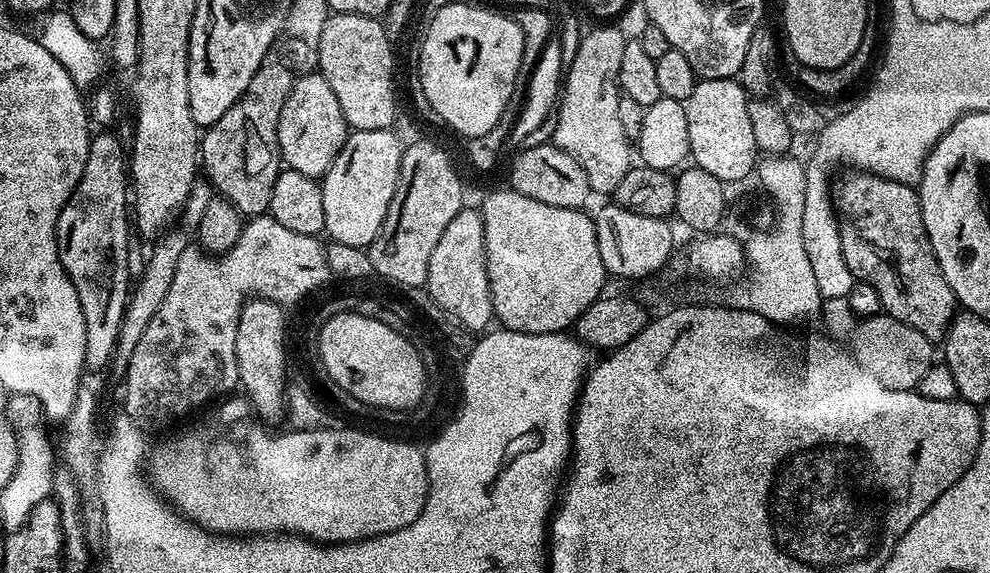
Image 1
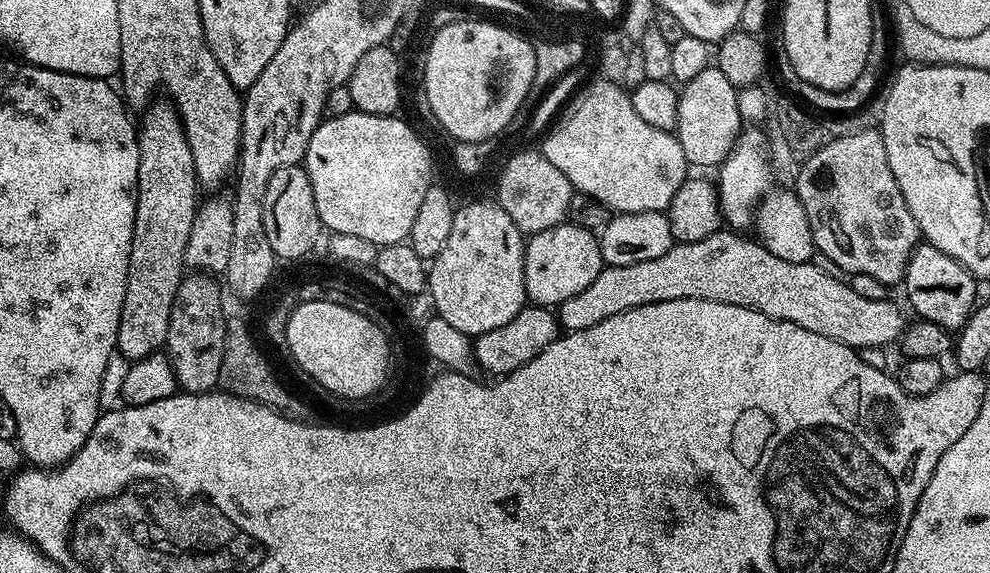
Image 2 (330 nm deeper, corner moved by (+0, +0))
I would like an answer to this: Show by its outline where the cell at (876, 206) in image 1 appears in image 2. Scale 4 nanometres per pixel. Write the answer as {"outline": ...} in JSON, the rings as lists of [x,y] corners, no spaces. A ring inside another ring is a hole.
{"outline":[[[879,131],[829,139],[799,167],[794,193],[805,208],[815,251],[830,258],[841,273],[870,274],[883,284],[899,285],[921,234],[898,190]]]}

